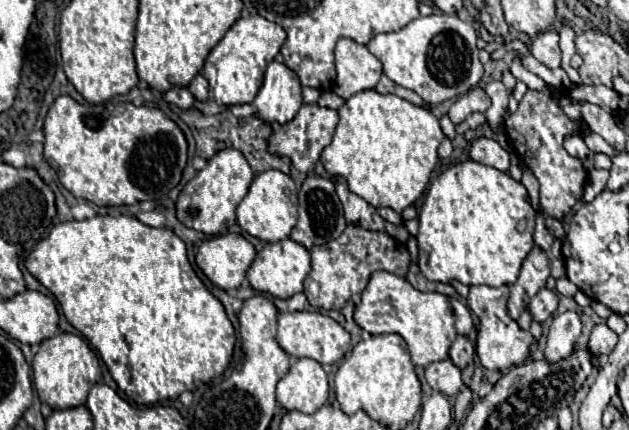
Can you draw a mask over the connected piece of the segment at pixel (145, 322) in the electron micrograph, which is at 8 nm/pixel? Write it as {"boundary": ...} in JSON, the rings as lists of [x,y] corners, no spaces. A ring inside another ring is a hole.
{"boundary":[[[96,213],[94,218],[82,220],[82,222],[78,222],[73,218],[70,222],[60,222],[60,224],[55,225],[50,230],[50,234],[44,240],[40,240],[36,244],[36,248],[28,254],[24,266],[44,288],[48,288],[54,294],[54,298],[58,300],[66,320],[96,348],[96,352],[102,356],[110,376],[114,378],[118,388],[130,400],[134,400],[138,406],[150,406],[150,404],[156,404],[160,400],[178,398],[184,390],[196,390],[198,384],[209,383],[212,378],[224,374],[226,366],[230,364],[232,352],[234,352],[234,342],[236,342],[234,328],[232,328],[230,320],[226,318],[224,306],[206,290],[202,280],[196,276],[194,268],[188,262],[184,242],[172,230],[168,230],[168,228],[150,228],[150,226],[142,224],[138,218],[134,218],[132,215],[119,214],[113,216],[108,213],[106,215]]]}

